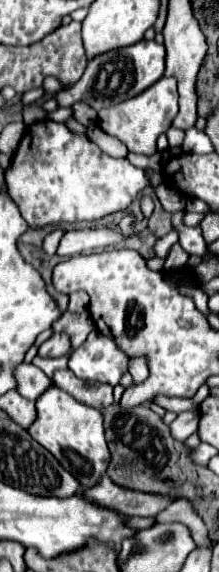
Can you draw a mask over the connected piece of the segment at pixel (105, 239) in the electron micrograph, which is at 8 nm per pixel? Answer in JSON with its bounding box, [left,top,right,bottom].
[57,231,121,257]

